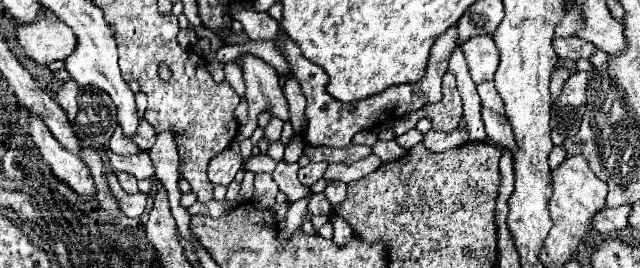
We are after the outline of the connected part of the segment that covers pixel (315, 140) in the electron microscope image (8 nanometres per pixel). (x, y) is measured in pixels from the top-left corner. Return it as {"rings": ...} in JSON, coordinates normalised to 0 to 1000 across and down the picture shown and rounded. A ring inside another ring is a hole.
{"rings":[[[706,97],[691,134],[684,134],[684,149],[678,157],[678,201],[672,209],[666,276],[663,276],[663,291],[656,306],[603,328],[603,343],[594,343],[591,358],[578,358],[578,373],[563,373],[559,388],[528,388],[528,373],[516,373],[516,358],[509,358],[509,276],[503,269],[503,254],[497,254],[494,239],[484,239],[484,224],[472,216],[466,179],[459,179],[459,164],[453,164],[453,149],[447,149],[447,134],[431,142],[431,179],[447,209],[450,239],[456,246],[456,269],[459,269],[463,299],[469,306],[469,321],[475,336],[475,358],[481,373],[481,396],[478,396],[481,478],[475,493],[478,530],[484,545],[538,552],[538,545],[544,545],[550,530],[553,500],[563,493],[563,485],[588,478],[588,470],[594,470],[600,455],[625,448],[638,418],[650,418],[666,388],[691,373],[688,313],[691,313],[694,269],[700,261],[703,209],[716,179],[716,112],[713,112],[713,97]]]}

